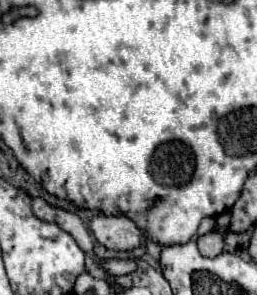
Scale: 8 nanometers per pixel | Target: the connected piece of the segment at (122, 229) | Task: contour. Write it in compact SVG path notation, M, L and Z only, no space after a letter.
M95 215L89 221L89 229L97 243L113 251L131 251L145 241L141 229L123 215Z

